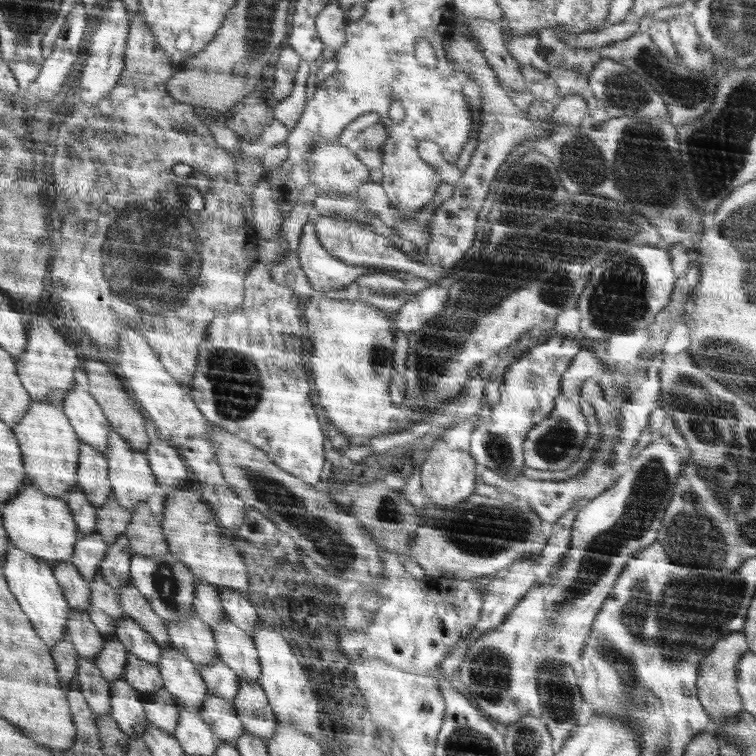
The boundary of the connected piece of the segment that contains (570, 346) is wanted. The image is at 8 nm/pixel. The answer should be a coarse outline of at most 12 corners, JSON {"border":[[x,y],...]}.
{"border":[[550,338],[508,366],[468,451],[523,474],[523,445],[553,412],[576,340]]}

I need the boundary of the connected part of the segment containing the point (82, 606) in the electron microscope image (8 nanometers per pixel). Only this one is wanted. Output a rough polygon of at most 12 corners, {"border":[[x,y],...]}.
{"border":[[70,559],[53,569],[72,608],[89,612],[91,582]]}

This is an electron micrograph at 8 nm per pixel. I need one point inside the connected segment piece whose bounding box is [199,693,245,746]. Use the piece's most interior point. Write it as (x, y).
(219, 714)

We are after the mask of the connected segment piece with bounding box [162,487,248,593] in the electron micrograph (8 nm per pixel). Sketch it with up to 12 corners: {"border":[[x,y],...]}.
{"border":[[168,492],[170,552],[218,592],[248,588],[242,556],[198,492]]}

